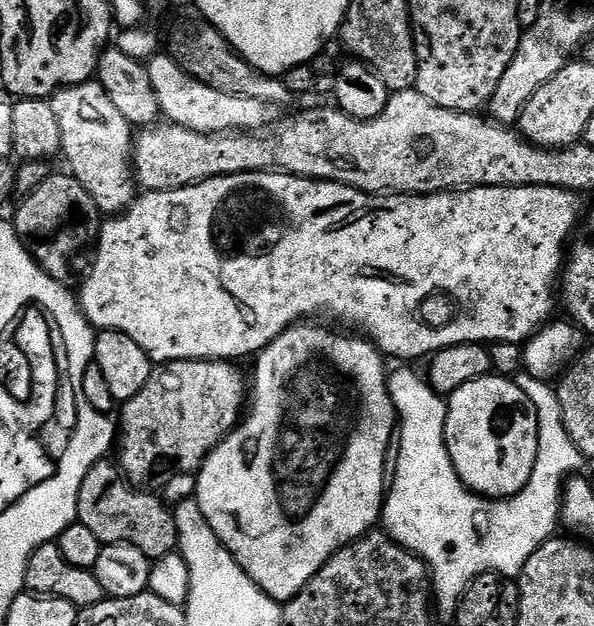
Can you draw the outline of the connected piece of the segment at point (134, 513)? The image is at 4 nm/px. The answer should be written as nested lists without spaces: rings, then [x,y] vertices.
[[[102,458],[87,470],[87,478],[83,478],[83,486],[79,490],[79,502],[77,503],[77,520],[99,538],[102,546],[107,544],[130,544],[139,546],[143,554],[147,554],[150,562],[156,562],[170,555],[178,547],[177,527],[170,505],[160,495],[152,496],[149,490],[133,487],[124,476],[120,467],[112,459]]]

